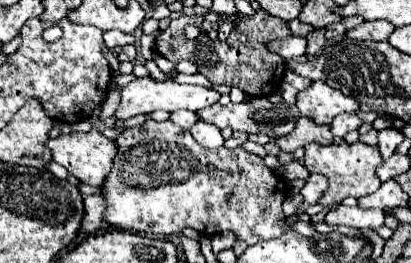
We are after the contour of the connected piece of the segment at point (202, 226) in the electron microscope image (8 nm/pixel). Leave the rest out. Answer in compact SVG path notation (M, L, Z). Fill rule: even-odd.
M146 120L142 126L126 128L116 144L118 158L102 192L108 202L104 218L116 228L146 236L172 236L184 228L194 228L206 236L232 232L248 246L278 238L286 230L302 236L316 232L304 222L286 224L282 212L286 182L256 154L242 148L202 148L188 130L170 120Z

